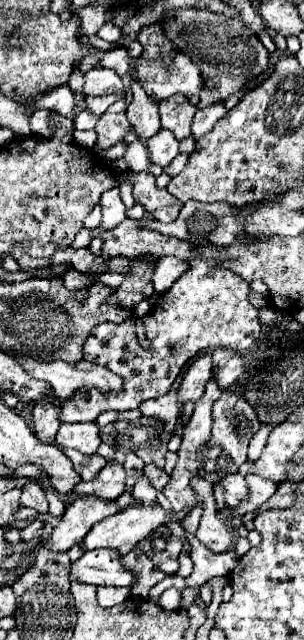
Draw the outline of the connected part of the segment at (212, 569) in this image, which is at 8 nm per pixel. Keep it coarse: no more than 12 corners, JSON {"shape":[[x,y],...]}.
{"shape":[[194,534],[194,572],[186,588],[202,588],[212,576],[228,576],[238,564],[234,550],[214,554]]}

